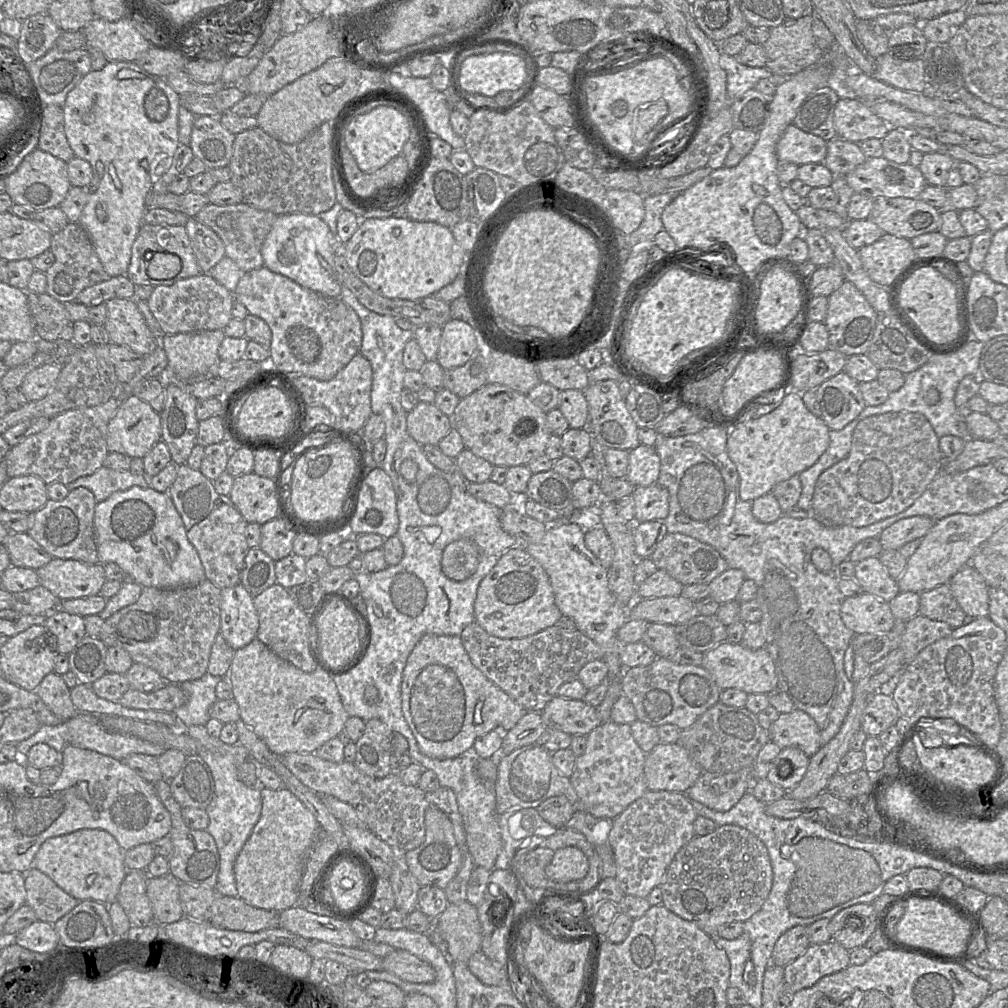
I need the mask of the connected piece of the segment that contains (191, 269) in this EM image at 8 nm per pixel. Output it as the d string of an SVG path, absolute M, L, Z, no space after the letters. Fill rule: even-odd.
M147 223L141 225L137 238L132 246L130 263L128 265L127 273L125 274L135 285L149 284L153 287L171 286L179 280L198 276L200 274L202 274L202 272L197 263L185 226ZM156 252L168 252L175 254L180 258L182 269L177 276L172 279L164 280L156 280L148 276L146 272L148 262Z

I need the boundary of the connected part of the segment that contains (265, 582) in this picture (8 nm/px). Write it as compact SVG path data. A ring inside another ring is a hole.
M260 547L249 548L240 583L254 597L276 583L275 561Z

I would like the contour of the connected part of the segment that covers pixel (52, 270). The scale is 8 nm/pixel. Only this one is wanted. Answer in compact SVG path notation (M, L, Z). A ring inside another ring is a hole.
M69 222L63 230L53 234L49 250L55 261L45 272L46 293L62 303L75 301L85 288L110 278L104 271L87 232L78 222Z

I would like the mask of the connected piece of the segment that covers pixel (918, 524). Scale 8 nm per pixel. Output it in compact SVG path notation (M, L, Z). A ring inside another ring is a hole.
M926 516L901 519L890 525L879 535L883 550L898 550L906 543L922 539L933 527L935 521Z

